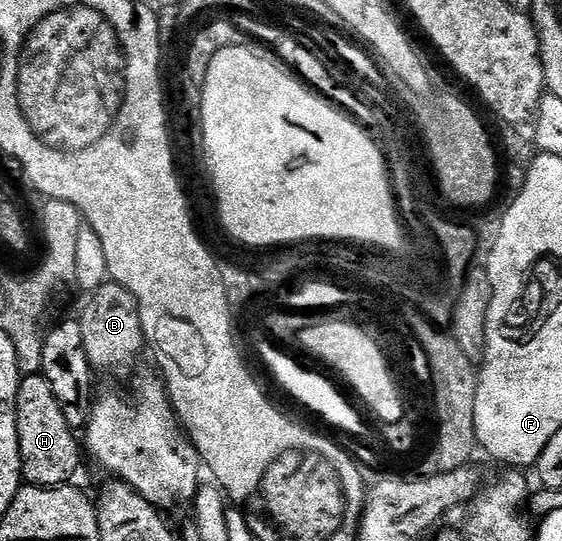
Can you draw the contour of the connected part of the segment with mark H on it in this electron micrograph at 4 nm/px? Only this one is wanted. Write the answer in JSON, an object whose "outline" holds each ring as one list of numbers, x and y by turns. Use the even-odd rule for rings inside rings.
{"outline":[[43,375,25,376,21,380,16,396,16,426,23,480,41,487,69,484,80,465,82,445,66,423,66,415,62,415,62,407,58,407,58,399,54,399,54,391,50,391,50,383,46,383]]}

